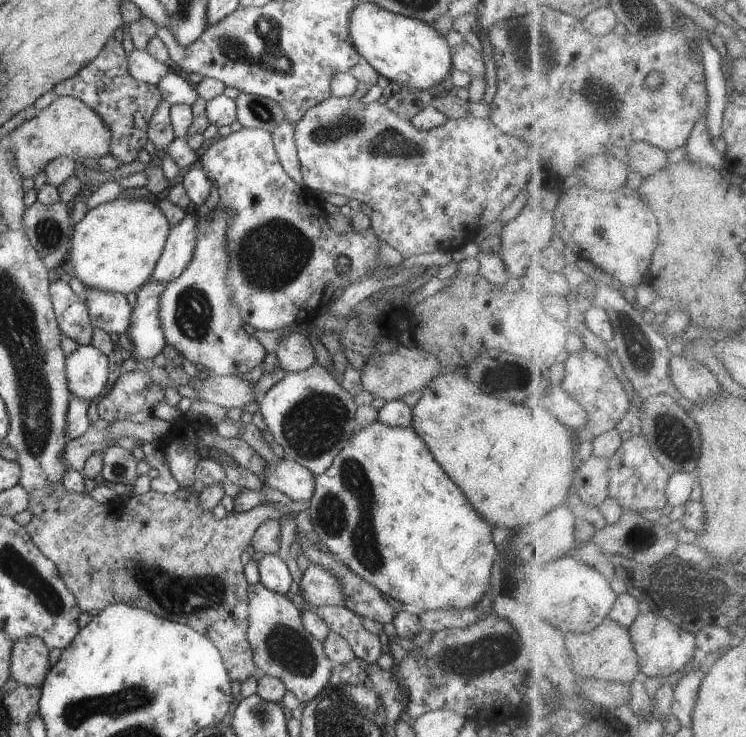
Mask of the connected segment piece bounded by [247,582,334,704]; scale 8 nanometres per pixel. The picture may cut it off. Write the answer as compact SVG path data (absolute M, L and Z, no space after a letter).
M262 583L248 585L249 627L247 639L260 674L279 678L299 702L307 704L328 684L334 664L326 656L323 641L316 640L303 625L302 610L286 595L268 590Z

